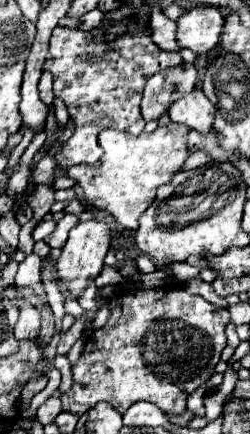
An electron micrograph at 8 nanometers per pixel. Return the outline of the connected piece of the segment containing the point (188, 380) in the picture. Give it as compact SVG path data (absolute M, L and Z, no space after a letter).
M183 287L139 290L133 288L122 296L122 303L111 309L111 319L105 327L91 333L85 341L79 361L73 365L73 385L61 395L63 411L81 417L93 405L105 401L119 413L125 413L137 401L149 401L167 415L179 415L187 409L187 397L199 385L203 385L221 359L221 351L227 345L225 327L229 323L229 311L207 303L199 295L189 295Z

